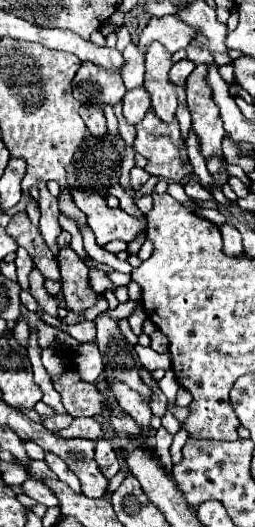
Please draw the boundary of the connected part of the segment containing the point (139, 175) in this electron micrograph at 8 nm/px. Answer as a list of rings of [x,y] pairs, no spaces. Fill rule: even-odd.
[[[134,167],[134,169],[130,171],[130,177],[132,177],[132,189],[134,189],[134,191],[140,191],[142,185],[150,179],[150,175],[148,175],[144,169],[140,169],[140,167]]]

